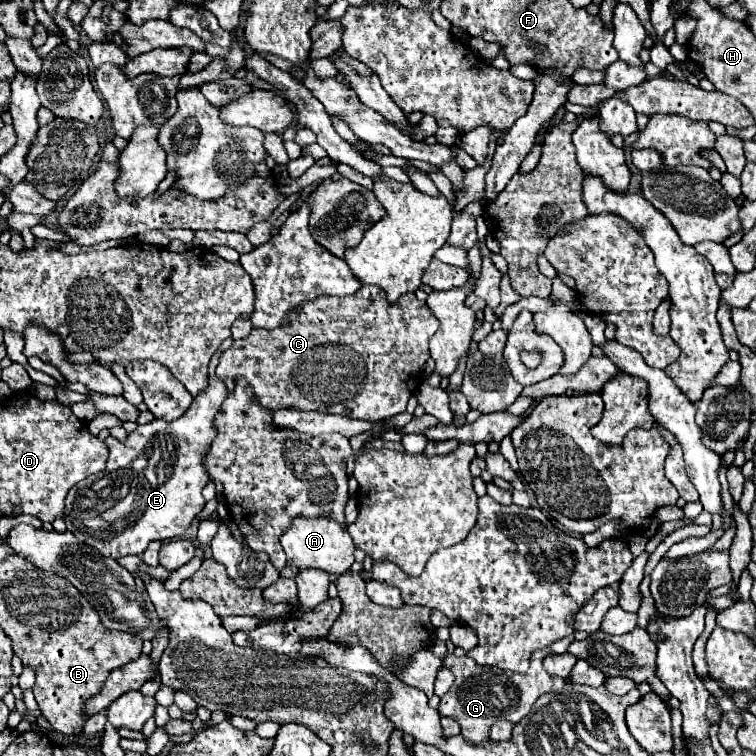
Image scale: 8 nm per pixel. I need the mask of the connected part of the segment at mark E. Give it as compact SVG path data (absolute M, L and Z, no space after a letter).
M211 376L209 386L199 396L193 398L193 404L181 418L173 422L153 420L145 426L137 426L127 436L125 442L119 442L113 436L109 436L105 440L109 448L107 468L75 484L65 498L63 520L67 524L67 530L77 540L83 540L87 546L99 550L103 556L113 560L119 560L131 554L141 554L147 548L147 544L153 540L167 542L173 538L181 538L189 528L191 520L205 506L201 490L207 484L209 474L201 464L201 456L207 452L207 446L215 438L213 418L215 418L215 412L221 408L225 396L227 396L227 386L217 376Z

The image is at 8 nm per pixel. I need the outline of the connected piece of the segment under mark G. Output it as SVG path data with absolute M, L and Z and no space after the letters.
M547 648L535 650L531 654L531 666L529 666L529 670L525 674L499 672L495 668L475 664L469 656L457 658L457 656L449 654L443 660L443 666L447 666L455 674L455 682L449 688L449 692L441 698L439 714L449 716L455 722L459 722L461 734L463 734L463 738L467 742L471 742L471 744L485 742L489 738L489 728L495 722L509 720L509 722L517 724L523 716L527 716L527 712L531 710L531 706L535 704L535 700L539 696L549 694L549 692L559 692L565 686L563 678L555 678L555 676L545 672L541 662L543 662L543 658L547 654L549 654Z

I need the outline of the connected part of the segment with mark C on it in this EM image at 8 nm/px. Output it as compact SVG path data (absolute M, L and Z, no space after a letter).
M361 286L349 296L319 296L309 300L283 328L251 330L247 338L235 340L233 346L221 354L217 376L221 380L229 376L237 380L243 376L247 384L251 384L257 402L271 412L295 408L379 422L405 412L407 400L421 382L421 368L429 360L429 338L437 328L439 320L435 320L431 310L419 302L415 294L401 296L399 302L387 304L381 288Z

